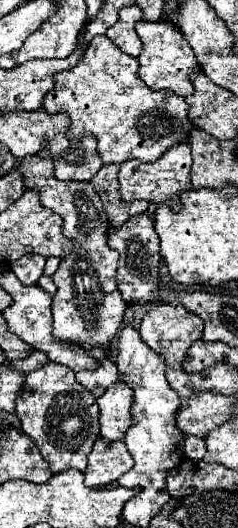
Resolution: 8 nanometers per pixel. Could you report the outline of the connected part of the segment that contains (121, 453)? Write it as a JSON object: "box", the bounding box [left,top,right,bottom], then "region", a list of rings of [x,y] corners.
{"box":[85,439,133,487],"region":[[[97,439],[93,451],[89,453],[89,463],[85,469],[85,485],[87,487],[103,487],[115,483],[123,473],[133,467],[131,453],[125,443],[107,443]]]}

